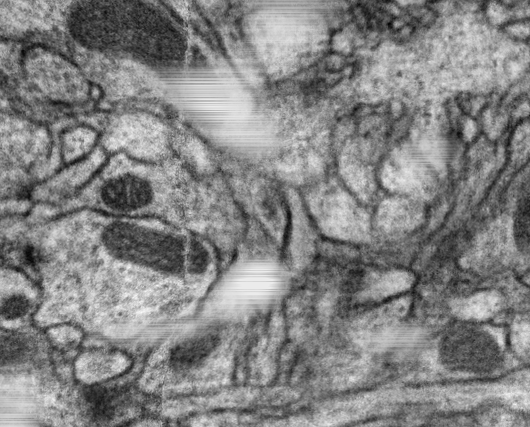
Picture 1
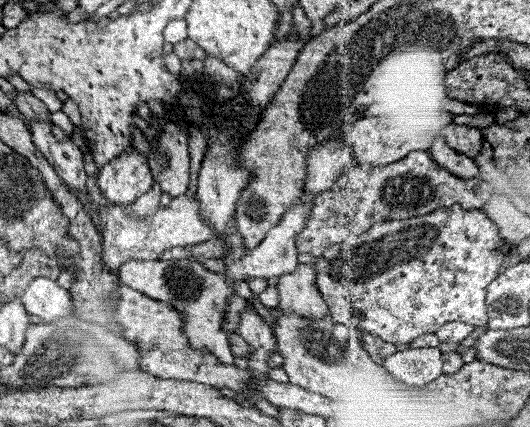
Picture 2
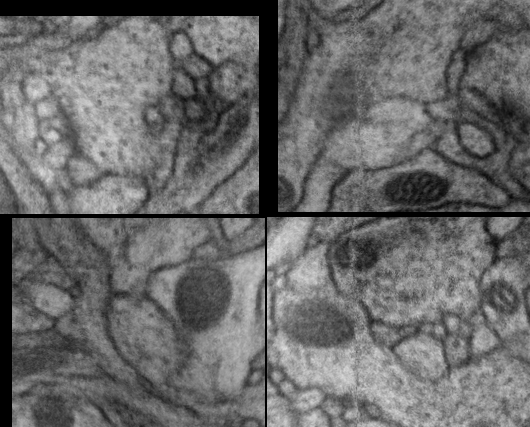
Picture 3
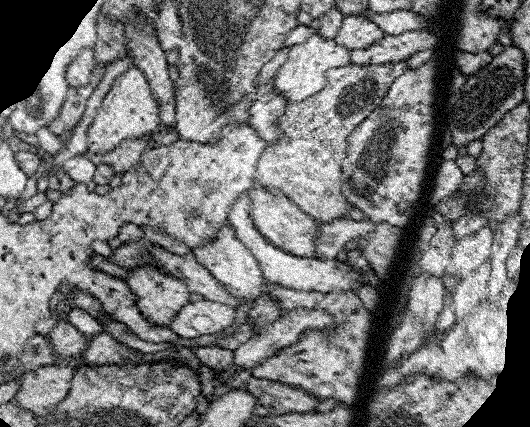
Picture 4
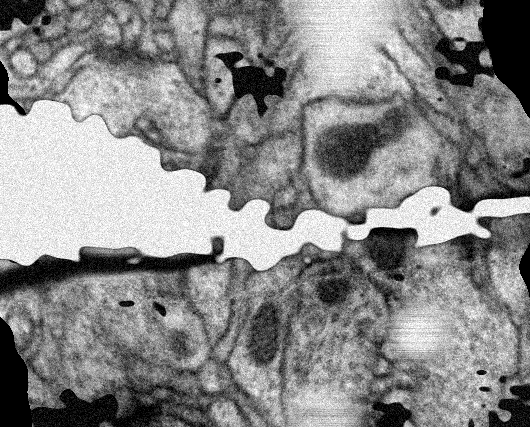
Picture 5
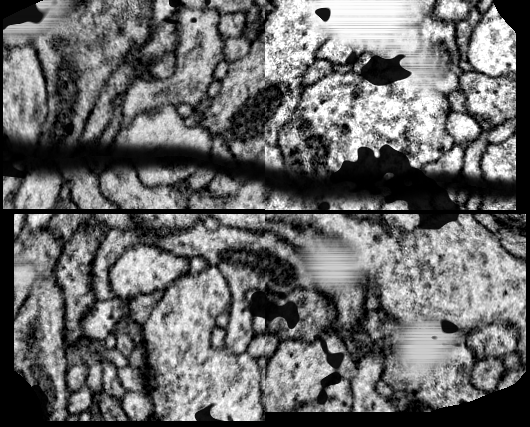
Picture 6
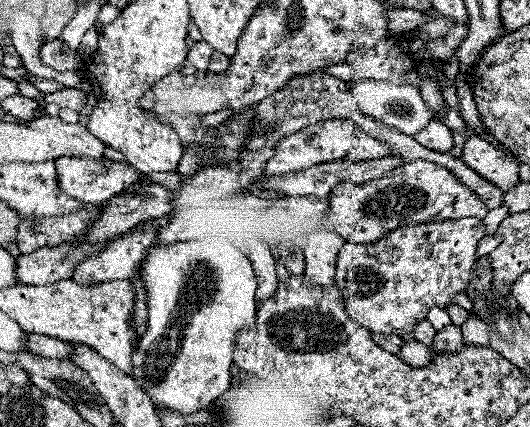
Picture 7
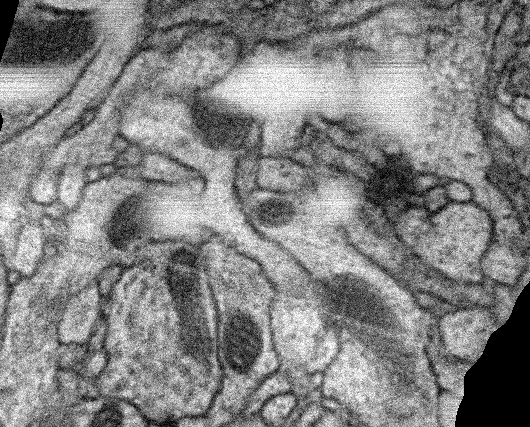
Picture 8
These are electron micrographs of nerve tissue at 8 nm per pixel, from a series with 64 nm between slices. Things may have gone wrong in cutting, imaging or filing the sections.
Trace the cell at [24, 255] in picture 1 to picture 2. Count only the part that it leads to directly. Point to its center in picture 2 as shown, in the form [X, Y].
[526, 250]

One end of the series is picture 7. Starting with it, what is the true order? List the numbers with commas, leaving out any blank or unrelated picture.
7, 5, 6, 3, 8, 2, 1, 4

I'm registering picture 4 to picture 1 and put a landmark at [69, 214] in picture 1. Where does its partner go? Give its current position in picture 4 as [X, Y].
[413, 68]

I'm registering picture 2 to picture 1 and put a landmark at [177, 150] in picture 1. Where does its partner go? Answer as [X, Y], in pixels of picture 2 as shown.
[352, 153]

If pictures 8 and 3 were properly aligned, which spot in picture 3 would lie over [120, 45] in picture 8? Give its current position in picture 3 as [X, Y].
[154, 409]

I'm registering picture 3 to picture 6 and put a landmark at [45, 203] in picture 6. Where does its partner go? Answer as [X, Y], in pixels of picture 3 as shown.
[51, 289]

